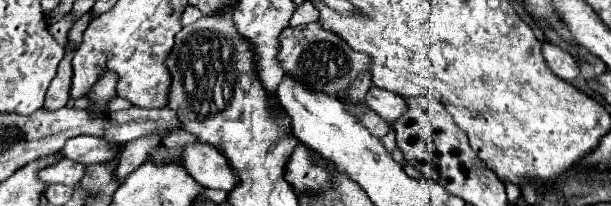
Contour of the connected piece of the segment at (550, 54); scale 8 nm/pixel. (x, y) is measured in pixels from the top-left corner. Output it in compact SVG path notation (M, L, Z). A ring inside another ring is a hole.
M543 44L543 58L547 66L563 80L573 82L579 76L579 66L575 64L575 58L569 52L563 52L559 46Z

